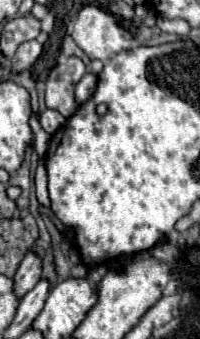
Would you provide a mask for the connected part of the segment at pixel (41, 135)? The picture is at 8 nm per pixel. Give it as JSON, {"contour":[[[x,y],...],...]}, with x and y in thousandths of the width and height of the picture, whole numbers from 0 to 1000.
{"contour":[[[175,336],[155,342],[155,378],[165,378],[165,395],[175,395],[175,442],[185,442],[195,466],[225,466],[235,460],[235,431],[245,431],[245,395],[205,378]]]}

